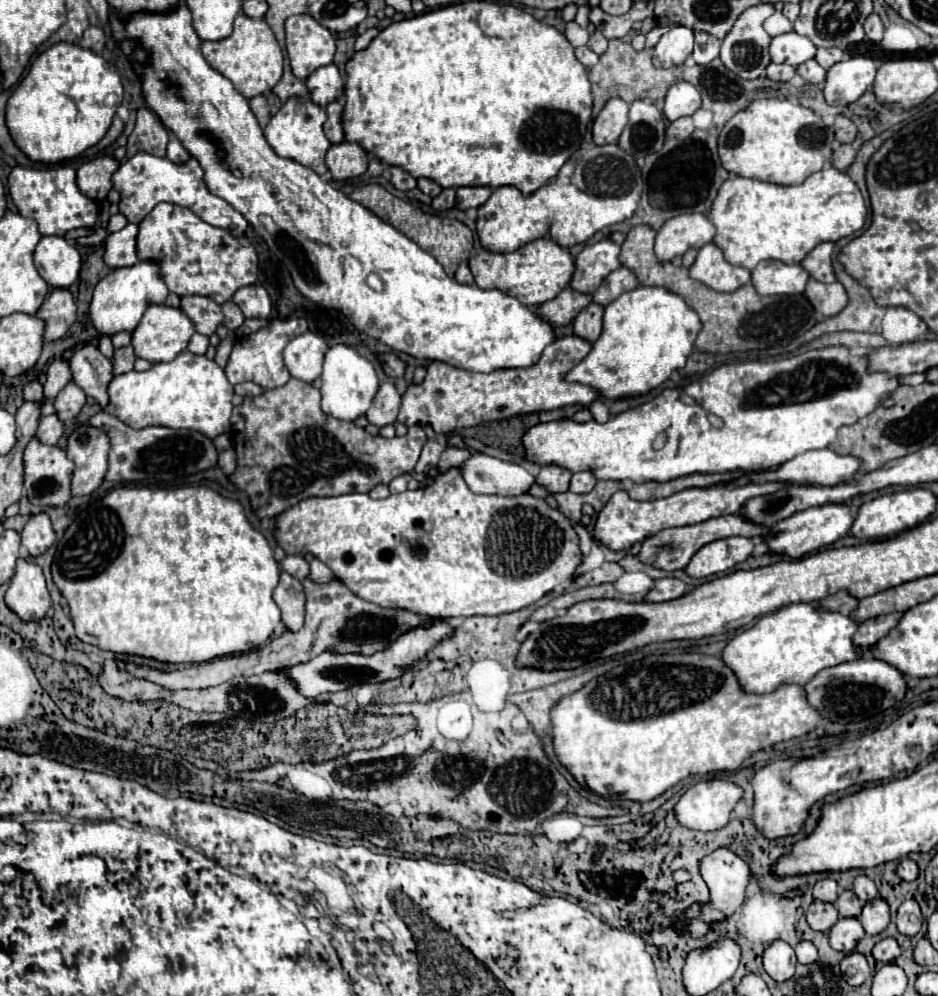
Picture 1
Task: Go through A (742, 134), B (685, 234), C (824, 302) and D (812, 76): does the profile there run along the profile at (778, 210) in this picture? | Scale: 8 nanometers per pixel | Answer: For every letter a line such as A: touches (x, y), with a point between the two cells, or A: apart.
A: touches (779, 183)
B: touches (714, 225)
C: apart
D: apart

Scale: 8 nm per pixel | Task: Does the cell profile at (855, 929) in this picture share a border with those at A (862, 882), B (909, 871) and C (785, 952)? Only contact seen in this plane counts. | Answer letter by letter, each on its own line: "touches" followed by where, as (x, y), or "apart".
A: apart
B: apart
C: apart

